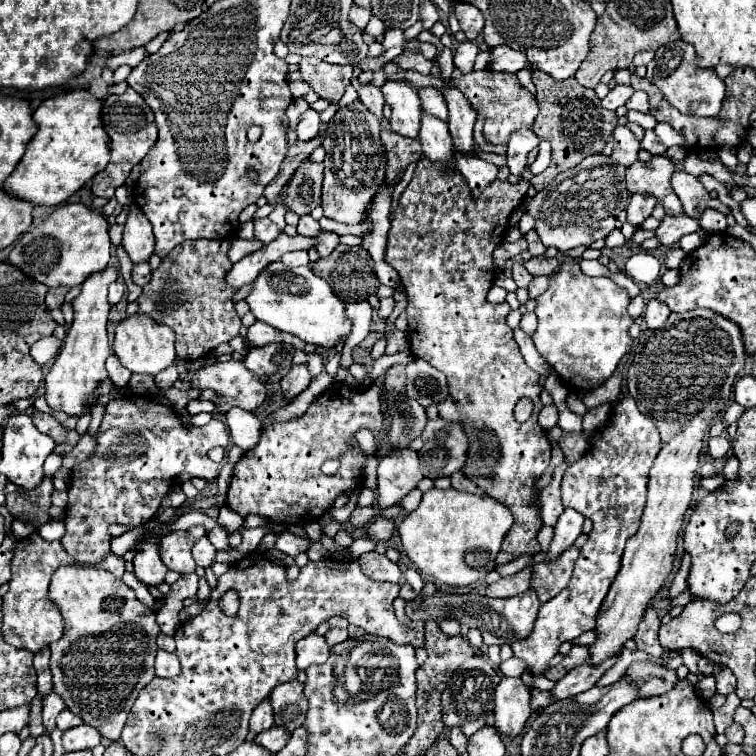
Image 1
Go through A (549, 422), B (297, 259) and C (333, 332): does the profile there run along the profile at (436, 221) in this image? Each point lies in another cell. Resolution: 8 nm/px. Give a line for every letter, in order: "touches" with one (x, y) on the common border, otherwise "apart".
A: touches (538, 421)
B: apart
C: apart

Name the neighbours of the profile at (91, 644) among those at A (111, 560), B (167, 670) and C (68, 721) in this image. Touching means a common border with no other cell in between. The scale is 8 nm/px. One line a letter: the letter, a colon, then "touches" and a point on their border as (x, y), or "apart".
A: touches (107, 571)
B: touches (153, 664)
C: touches (75, 714)

